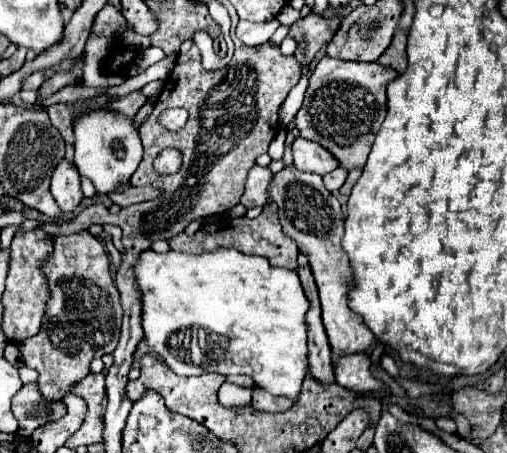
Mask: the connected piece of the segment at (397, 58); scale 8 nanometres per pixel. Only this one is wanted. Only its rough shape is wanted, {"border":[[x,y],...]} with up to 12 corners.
{"border":[[397,27],[391,45],[377,63],[407,69],[407,33]]}

